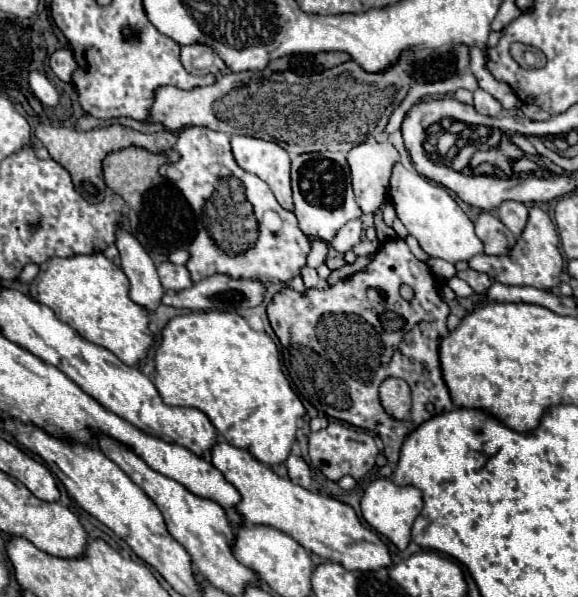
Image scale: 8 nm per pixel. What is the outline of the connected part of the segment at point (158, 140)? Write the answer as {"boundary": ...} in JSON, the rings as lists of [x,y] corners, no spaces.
{"boundary":[[[39,125],[35,129],[37,139],[47,147],[49,155],[61,163],[73,179],[75,191],[87,201],[87,203],[101,203],[105,199],[105,183],[103,183],[103,173],[101,173],[101,161],[105,159],[107,153],[119,151],[123,147],[143,147],[153,153],[163,153],[175,147],[177,135],[173,131],[157,131],[157,133],[141,133],[129,127],[113,125],[107,129],[93,129],[93,131],[77,131],[77,129],[67,129],[67,127],[51,127],[51,125]]]}

